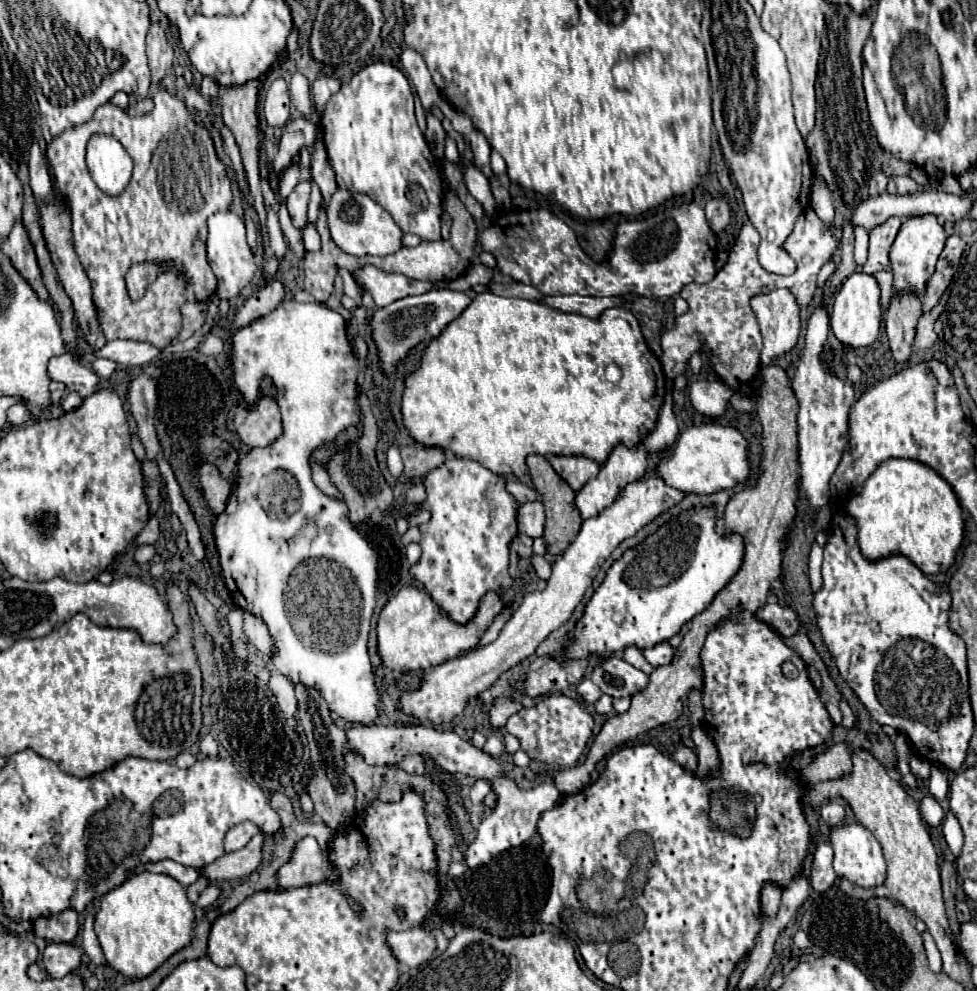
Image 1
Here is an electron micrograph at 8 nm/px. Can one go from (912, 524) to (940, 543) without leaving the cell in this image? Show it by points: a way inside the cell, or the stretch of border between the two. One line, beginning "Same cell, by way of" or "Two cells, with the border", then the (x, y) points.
Same cell, by way of (921, 535), (932, 531)

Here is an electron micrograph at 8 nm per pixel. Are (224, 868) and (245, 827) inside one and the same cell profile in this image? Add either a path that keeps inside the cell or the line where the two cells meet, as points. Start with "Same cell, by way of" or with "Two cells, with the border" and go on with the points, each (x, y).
Two cells, with the border (225, 853), (230, 854), (230, 852), (238, 851), (242, 848), (245, 848), (250, 843), (250, 840), (252, 840), (252, 838), (261, 831)

